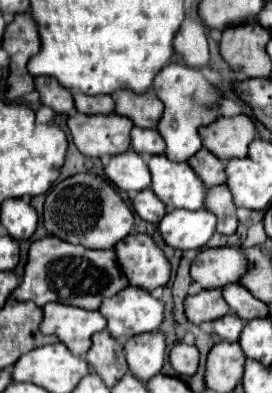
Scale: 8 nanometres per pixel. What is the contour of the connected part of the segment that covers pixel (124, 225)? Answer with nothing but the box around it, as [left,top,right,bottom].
[44,174,134,248]

